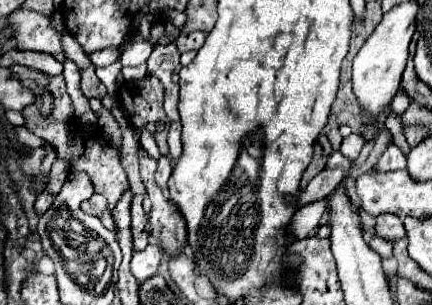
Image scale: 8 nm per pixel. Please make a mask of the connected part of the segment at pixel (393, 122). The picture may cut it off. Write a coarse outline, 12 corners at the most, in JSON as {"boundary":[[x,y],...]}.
{"boundary":[[391,112],[385,126],[393,143],[407,156],[411,148],[402,132],[401,116]]}

